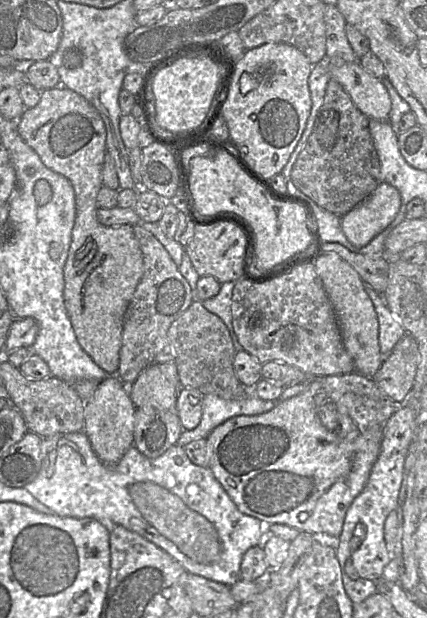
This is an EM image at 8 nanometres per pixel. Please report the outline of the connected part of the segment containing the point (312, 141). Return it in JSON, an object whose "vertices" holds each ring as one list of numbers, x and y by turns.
{"vertices":[[330,79,312,132,292,167,295,187,338,216,352,210,381,183,380,161,368,124,369,117,355,106,340,83]]}

